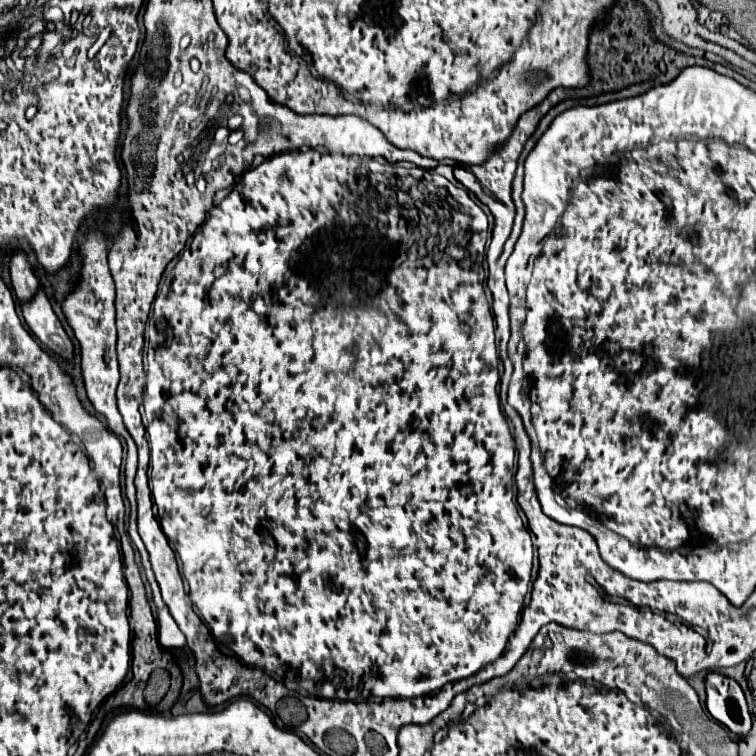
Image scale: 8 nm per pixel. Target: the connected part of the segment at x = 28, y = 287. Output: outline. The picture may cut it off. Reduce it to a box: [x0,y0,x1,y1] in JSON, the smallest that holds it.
[9,251,39,301]

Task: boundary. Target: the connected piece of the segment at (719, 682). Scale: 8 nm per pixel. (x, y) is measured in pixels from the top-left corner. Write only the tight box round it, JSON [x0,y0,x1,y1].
[705,673,751,735]

